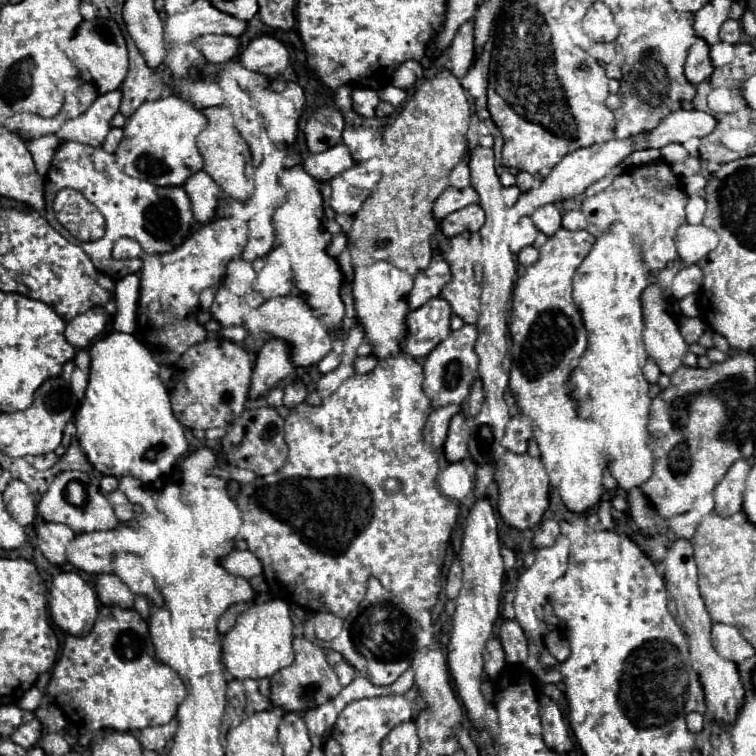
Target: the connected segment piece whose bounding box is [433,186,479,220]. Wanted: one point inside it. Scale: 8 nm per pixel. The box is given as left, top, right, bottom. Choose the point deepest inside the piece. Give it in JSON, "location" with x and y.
{"location":[451,200]}

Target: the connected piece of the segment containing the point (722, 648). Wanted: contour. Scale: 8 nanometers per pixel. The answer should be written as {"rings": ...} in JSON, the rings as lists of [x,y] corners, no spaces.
{"rings":[[[713,624],[711,630],[711,642],[713,648],[725,658],[731,660],[735,664],[755,656],[753,646],[741,638],[741,634],[737,632],[737,628],[729,626],[729,624]]]}

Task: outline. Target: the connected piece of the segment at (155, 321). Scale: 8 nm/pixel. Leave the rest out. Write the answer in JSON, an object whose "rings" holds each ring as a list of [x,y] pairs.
{"rings":[[[215,218],[207,224],[203,224],[197,232],[193,232],[183,244],[173,248],[165,254],[153,254],[153,256],[141,256],[143,270],[141,270],[141,296],[139,296],[139,312],[137,312],[137,324],[135,324],[135,338],[151,350],[151,354],[169,354],[175,360],[191,346],[203,342],[207,338],[205,328],[197,322],[197,314],[201,312],[199,306],[199,294],[209,286],[219,286],[227,264],[231,260],[241,258],[241,252],[247,242],[247,224],[233,220],[233,218]]]}

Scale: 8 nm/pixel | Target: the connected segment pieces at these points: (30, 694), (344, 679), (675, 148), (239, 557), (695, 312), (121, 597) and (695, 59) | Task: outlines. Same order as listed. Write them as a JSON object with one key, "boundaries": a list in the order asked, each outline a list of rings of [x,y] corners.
{"boundaries":[[[[33,686],[31,690],[27,690],[27,692],[25,692],[25,696],[21,698],[19,706],[21,706],[23,710],[37,710],[37,706],[41,704],[41,698],[43,698],[41,690],[39,690],[37,686]]],[[[339,662],[337,666],[335,666],[335,672],[337,672],[337,676],[339,676],[339,682],[343,684],[343,686],[347,686],[353,678],[355,678],[355,670],[347,664],[347,662]]],[[[667,144],[661,148],[661,158],[667,164],[675,164],[675,162],[683,162],[687,158],[687,150],[681,144]]],[[[233,550],[229,556],[223,558],[221,562],[225,566],[225,570],[233,576],[241,576],[241,578],[253,578],[253,576],[259,576],[263,570],[261,570],[261,564],[259,560],[249,552],[241,552],[241,550]]],[[[691,294],[687,296],[687,298],[683,298],[683,300],[679,300],[679,308],[681,314],[686,317],[698,317],[701,314],[698,297],[695,294]]],[[[101,574],[95,584],[97,596],[105,606],[125,606],[131,608],[135,594],[115,576],[115,574]]],[[[699,38],[691,50],[689,50],[689,58],[685,62],[685,78],[693,84],[699,84],[707,78],[711,78],[713,74],[713,64],[711,64],[711,56],[709,56],[709,44]]]]}

